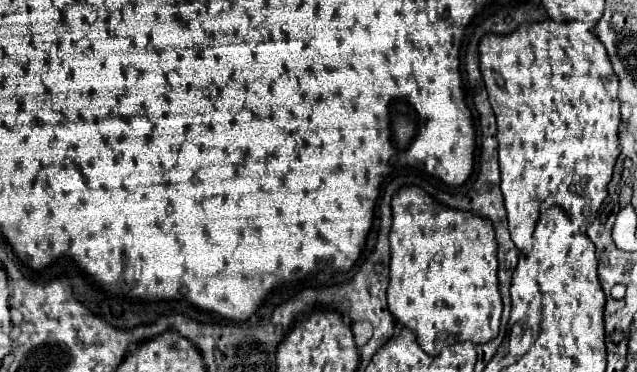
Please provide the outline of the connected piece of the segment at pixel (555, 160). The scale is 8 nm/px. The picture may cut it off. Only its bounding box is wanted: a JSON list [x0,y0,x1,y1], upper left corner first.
[479,21,621,255]

